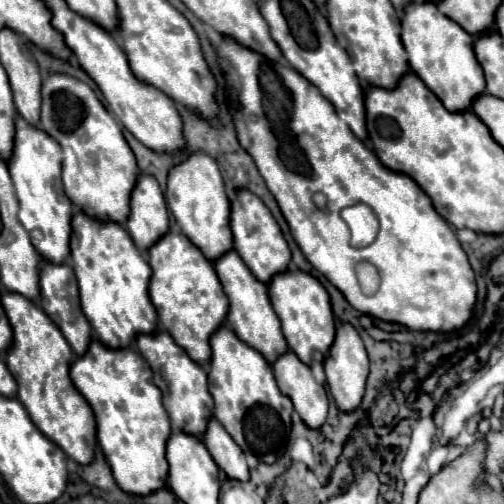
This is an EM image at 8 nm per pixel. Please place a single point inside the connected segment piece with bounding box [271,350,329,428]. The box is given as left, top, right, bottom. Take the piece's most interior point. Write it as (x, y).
(294, 379)

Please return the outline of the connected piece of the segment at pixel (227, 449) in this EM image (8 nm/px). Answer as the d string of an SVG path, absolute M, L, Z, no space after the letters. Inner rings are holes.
M215 418L209 420L203 442L209 448L217 466L229 478L249 480L249 468L245 462L245 454L241 452L241 448L237 448L237 442L225 432L225 428L221 428L221 424L217 424Z

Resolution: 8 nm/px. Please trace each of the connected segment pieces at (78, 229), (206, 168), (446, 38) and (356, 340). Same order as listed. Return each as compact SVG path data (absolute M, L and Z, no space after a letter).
M77 210L71 218L71 266L75 270L81 308L97 338L109 348L131 346L137 334L157 328L157 312L149 300L149 264L133 244L129 232L113 220L99 220Z
M193 152L181 164L169 170L165 200L181 232L189 236L189 240L193 240L197 248L201 248L207 260L215 262L221 254L233 248L233 238L229 228L229 200L223 188L219 166L209 154Z
M411 2L401 18L401 40L409 54L409 68L451 112L467 110L475 96L485 92L485 78L473 56L473 36L457 22L441 16L435 4Z
M349 322L339 324L337 334L335 334L335 342L331 344L331 348L327 352L323 366L325 366L329 390L337 402L339 410L343 410L343 412L355 410L363 398L363 392L365 392L365 380L369 374L369 360L367 360L367 352L365 352L361 336L357 334L357 330Z

